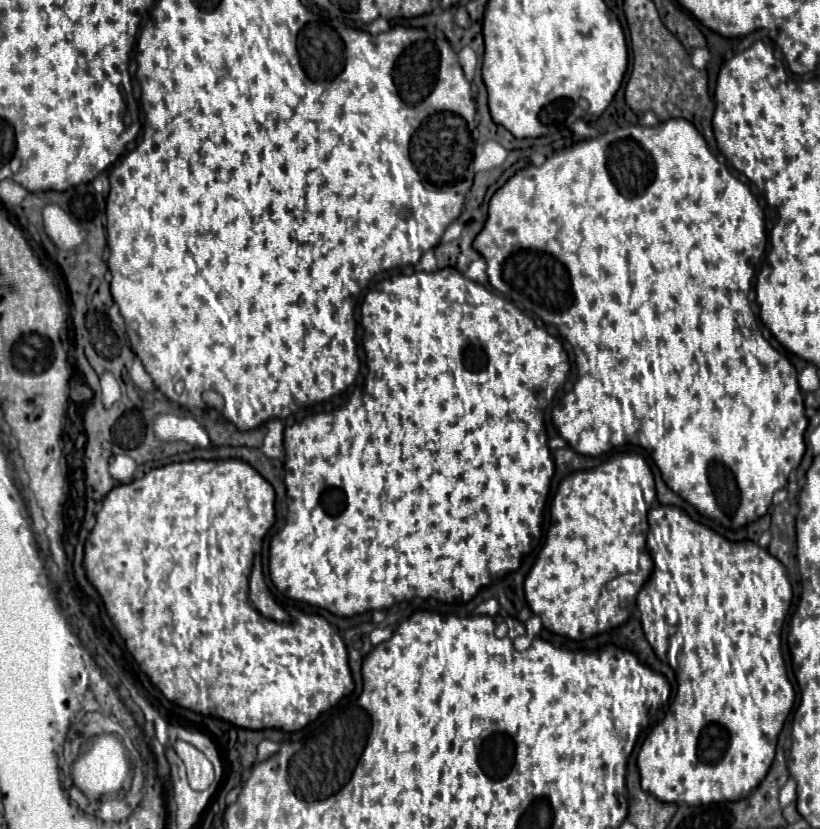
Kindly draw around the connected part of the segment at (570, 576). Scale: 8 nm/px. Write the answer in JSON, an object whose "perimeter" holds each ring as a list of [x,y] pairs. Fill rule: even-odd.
{"perimeter":[[[614,454],[596,470],[576,472],[568,476],[550,506],[552,524],[546,534],[546,544],[532,566],[524,592],[534,614],[542,618],[544,628],[568,636],[572,640],[586,640],[602,630],[624,626],[636,606],[636,594],[652,576],[652,554],[646,546],[648,511],[656,500],[655,483],[650,467],[638,454]]]}

